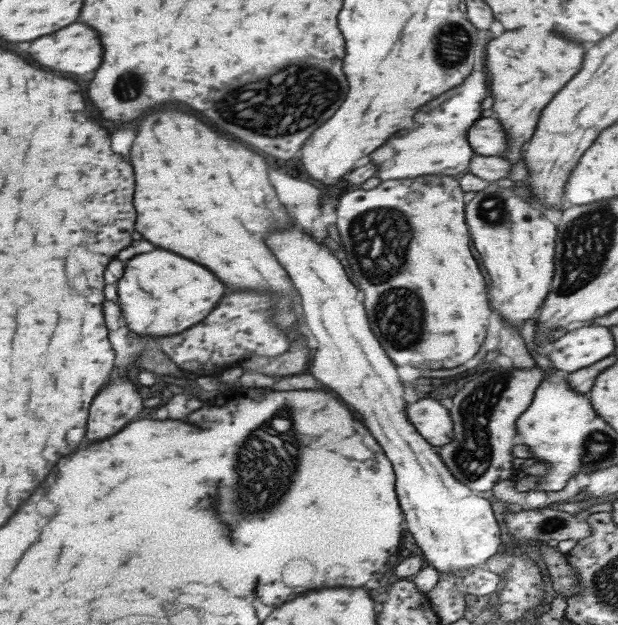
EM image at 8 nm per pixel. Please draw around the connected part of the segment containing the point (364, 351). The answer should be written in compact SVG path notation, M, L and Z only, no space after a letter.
M290 228L268 234L266 246L270 246L300 294L304 324L316 340L310 374L362 414L366 428L392 462L404 528L422 550L426 564L444 578L484 568L500 548L500 528L490 508L492 498L480 496L458 482L442 464L436 450L404 418L404 388L398 382L394 364L370 330L364 302L358 300L360 288L348 282L332 252L328 248L324 250L324 246L304 232Z

